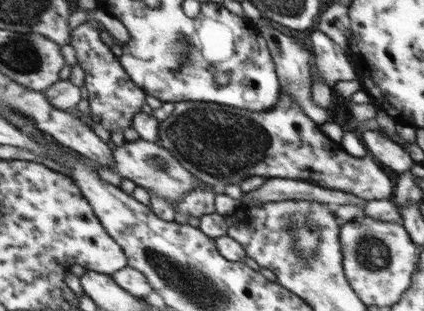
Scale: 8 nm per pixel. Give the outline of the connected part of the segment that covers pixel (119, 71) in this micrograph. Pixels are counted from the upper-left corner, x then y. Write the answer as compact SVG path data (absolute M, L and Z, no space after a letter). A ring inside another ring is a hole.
M96 23L80 24L72 30L69 44L74 48L77 64L85 73L91 119L100 123L109 132L123 132L132 127L133 117L142 111L142 105L146 103L146 94L130 79L119 62L119 58L112 54L110 47L102 42L101 30L100 25Z

